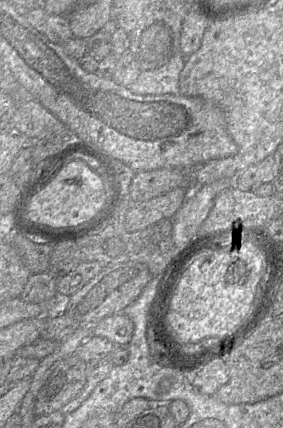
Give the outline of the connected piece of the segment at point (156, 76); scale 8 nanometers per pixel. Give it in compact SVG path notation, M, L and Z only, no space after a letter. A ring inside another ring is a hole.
M179 52L162 67L154 70L141 72L137 80L127 88L133 94L137 95L179 95L179 77L185 66L185 62L186 58Z

